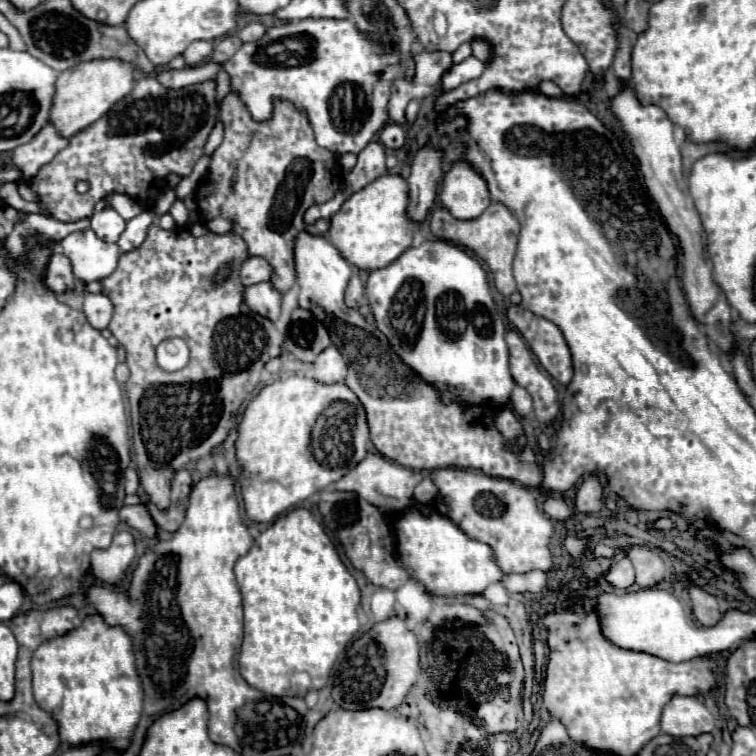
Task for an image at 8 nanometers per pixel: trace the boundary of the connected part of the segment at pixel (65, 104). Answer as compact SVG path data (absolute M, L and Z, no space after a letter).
M91 59L63 71L57 79L55 105L51 109L51 123L63 137L73 137L77 131L89 127L103 117L119 99L129 95L135 87L135 67L121 59Z

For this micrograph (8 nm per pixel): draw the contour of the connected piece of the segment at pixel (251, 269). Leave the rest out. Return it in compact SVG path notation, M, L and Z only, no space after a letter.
M249 257L241 267L241 283L253 285L271 279L271 265L263 257Z

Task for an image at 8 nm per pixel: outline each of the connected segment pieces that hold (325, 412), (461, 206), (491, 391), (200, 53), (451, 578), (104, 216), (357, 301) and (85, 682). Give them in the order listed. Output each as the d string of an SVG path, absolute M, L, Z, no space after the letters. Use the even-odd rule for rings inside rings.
M291 375L263 387L245 409L237 439L237 459L243 465L241 493L249 519L269 523L313 493L337 483L367 455L367 445L365 409L345 383L325 385ZM315 425L319 425L317 437L313 435Z
M457 161L443 177L443 191L439 197L441 205L457 219L475 219L491 205L487 181L467 161Z
M435 237L419 247L409 247L383 269L375 269L367 277L365 293L375 315L377 327L387 335L395 353L419 375L441 387L443 401L463 401L469 405L507 405L515 381L509 373L509 353L505 343L505 323L497 313L491 297L493 273L487 263L473 251L451 241Z
M199 41L199 43L191 43L191 47L187 47L187 51L183 53L187 65L195 67L195 65L201 65L205 63L213 53L213 43L207 43L207 41Z
M417 509L405 511L401 519L395 521L397 543L401 553L401 563L411 577L425 583L431 595L439 597L465 597L477 595L487 589L487 585L501 581L503 573L495 563L493 549L485 543L469 539L451 519L433 511L431 517L423 517Z
M105 207L103 211L93 213L89 227L103 241L117 241L119 235L123 233L123 229L125 229L125 219L113 207Z
M353 275L349 285L347 285L347 293L345 293L345 303L349 307L359 307L361 303L365 303L365 293L363 293L363 281L359 275Z
M99 613L87 615L83 623L71 631L71 635L61 635L59 639L47 639L31 661L33 669L33 695L41 709L59 721L61 743L81 745L103 741L105 747L115 747L119 751L129 747L133 729L139 721L143 707L143 687L139 687L139 673L135 671L135 655L131 655L131 637L123 627L107 627Z

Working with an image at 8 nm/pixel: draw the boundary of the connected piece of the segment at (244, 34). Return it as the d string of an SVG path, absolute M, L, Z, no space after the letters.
M249 23L239 31L239 37L243 43L249 43L255 39L261 39L265 35L265 31L267 31L267 27L263 23Z

